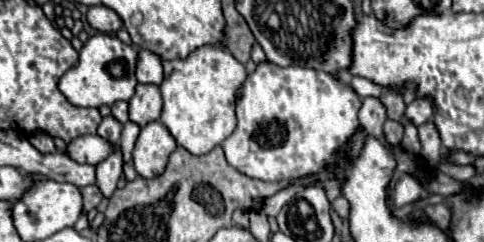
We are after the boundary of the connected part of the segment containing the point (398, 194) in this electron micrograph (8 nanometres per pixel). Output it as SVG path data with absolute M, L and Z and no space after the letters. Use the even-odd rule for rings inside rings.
M403 174L396 182L393 201L397 208L412 203L418 199L426 199L430 194L413 177Z

